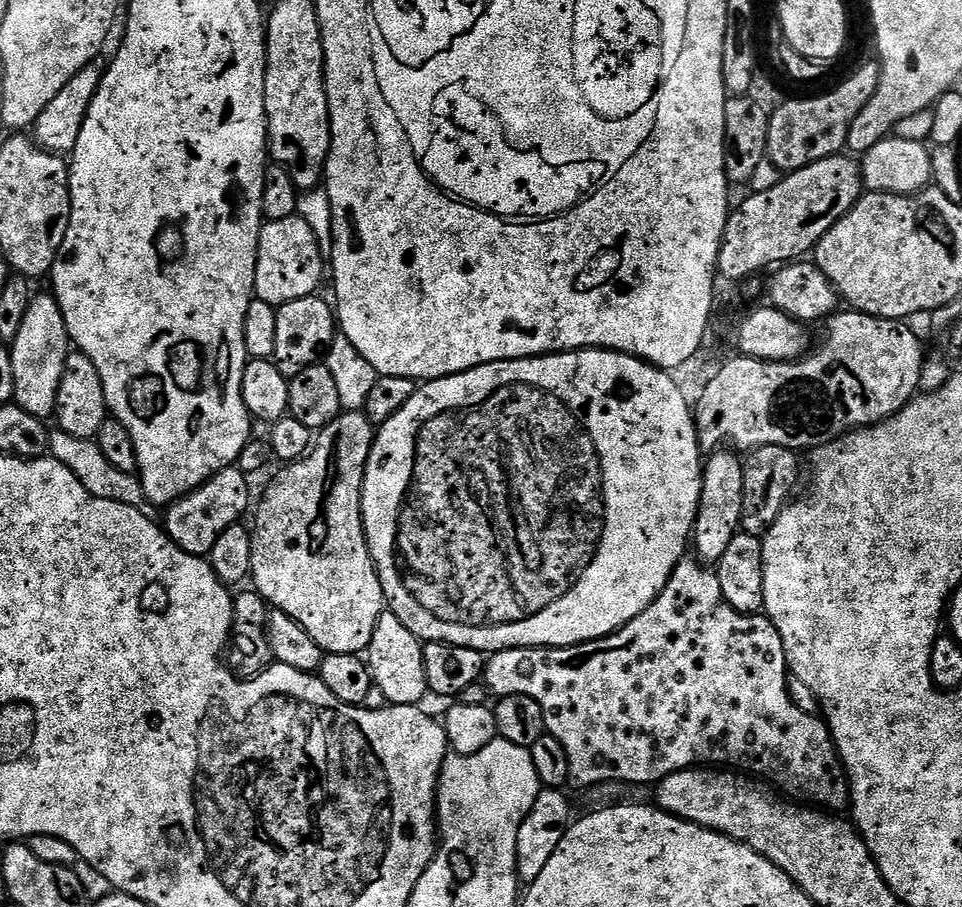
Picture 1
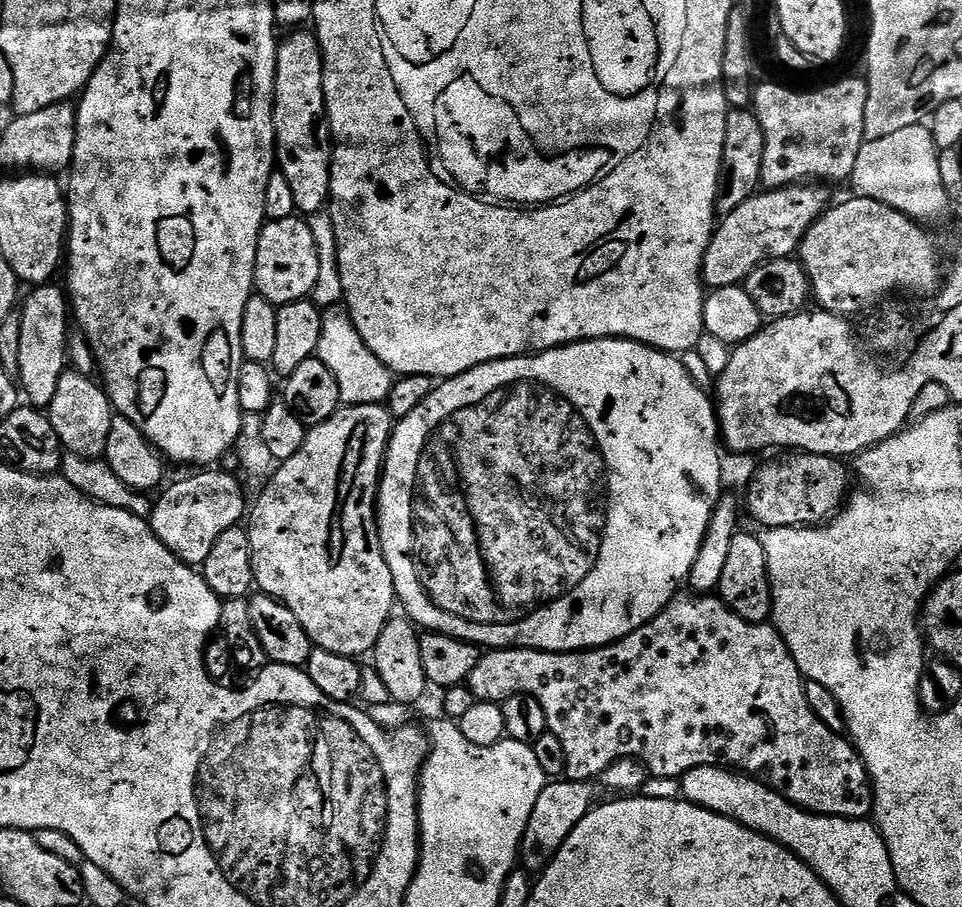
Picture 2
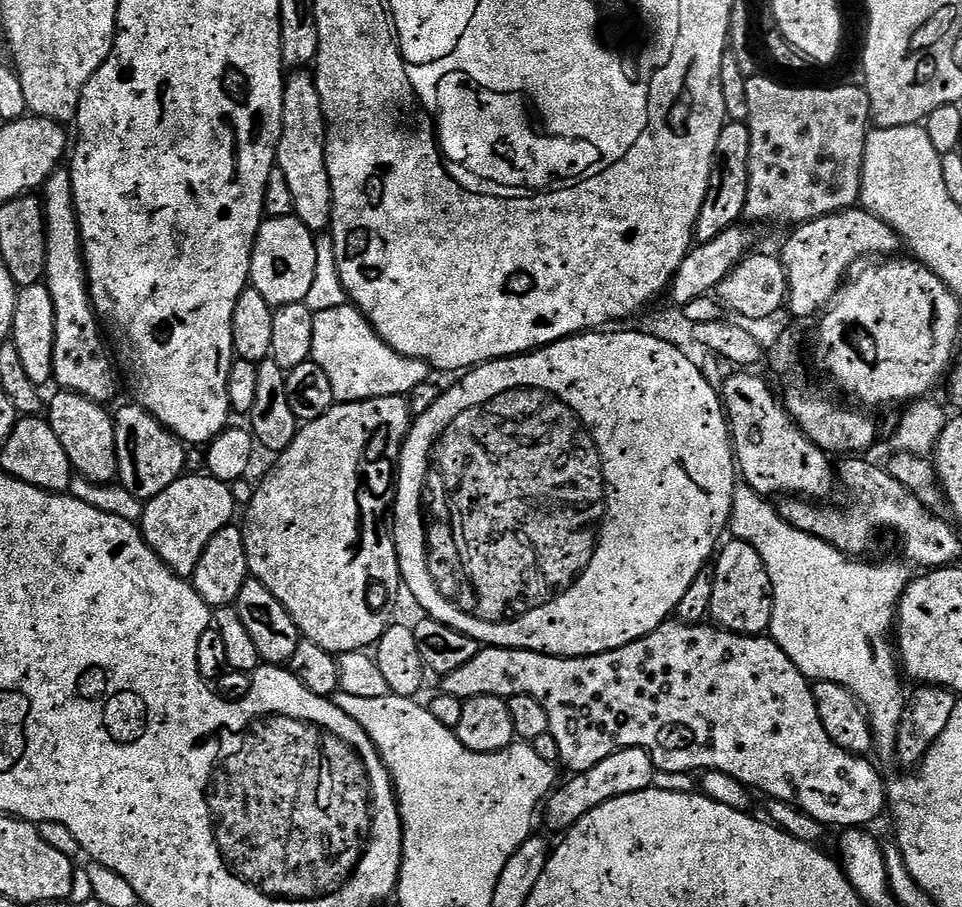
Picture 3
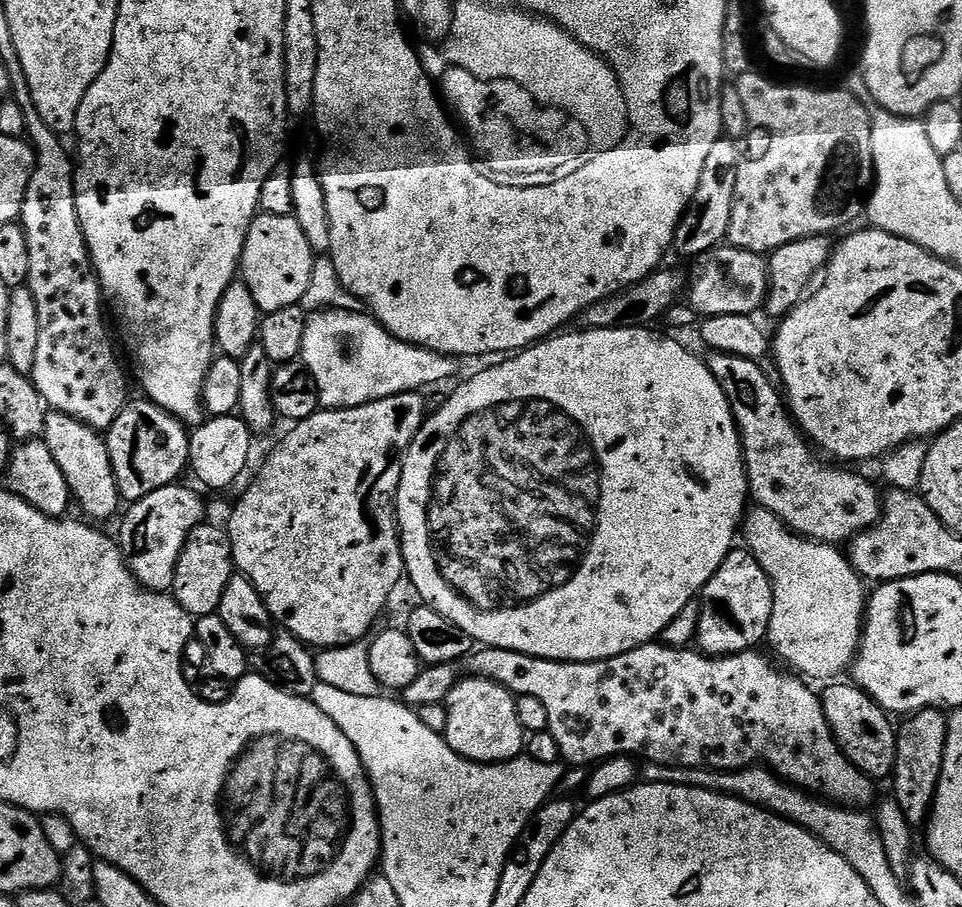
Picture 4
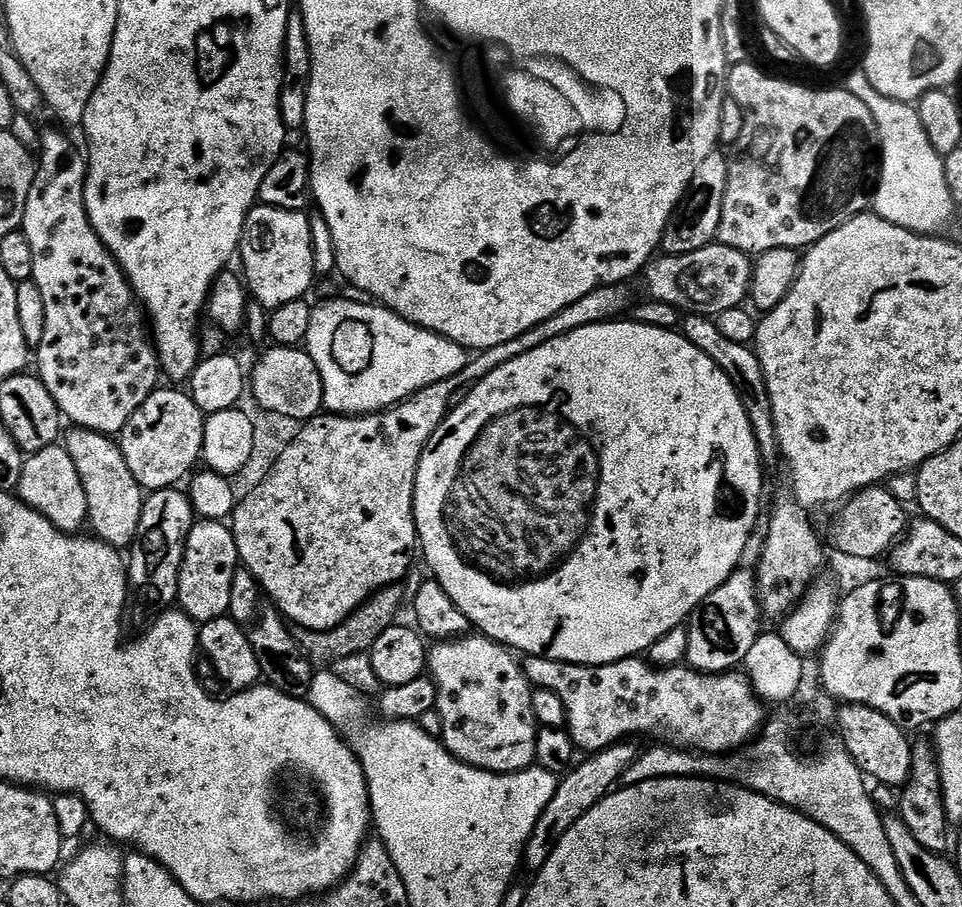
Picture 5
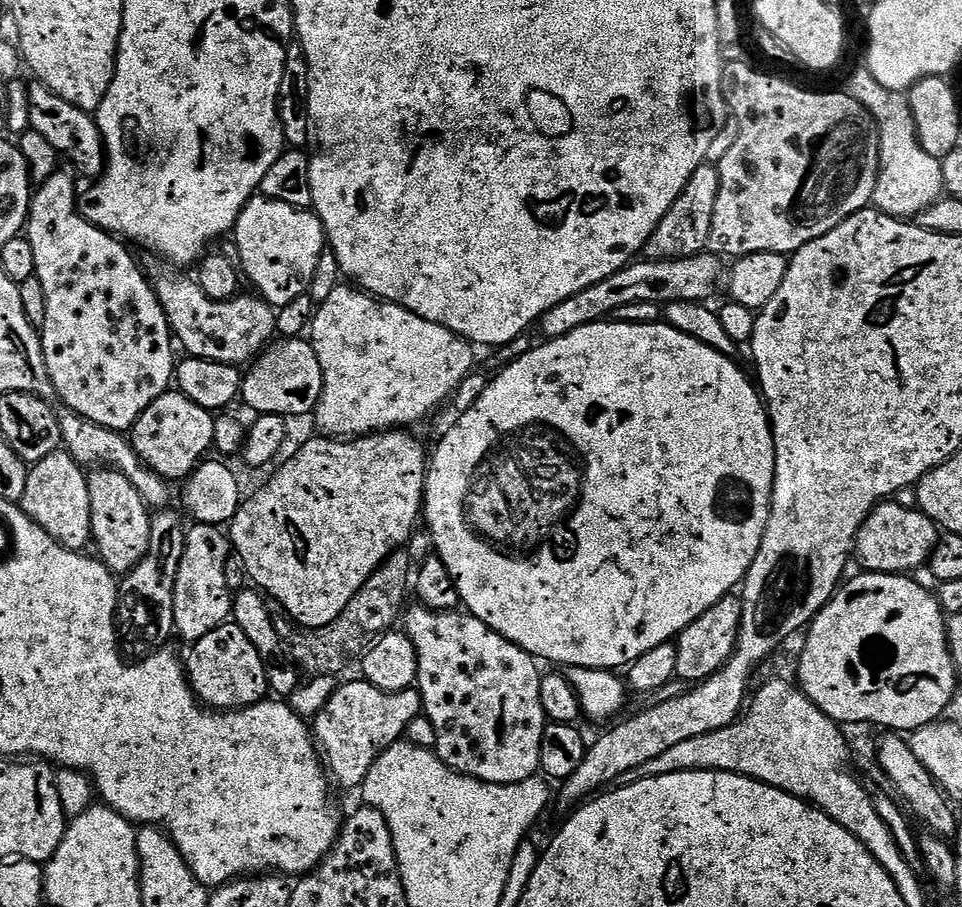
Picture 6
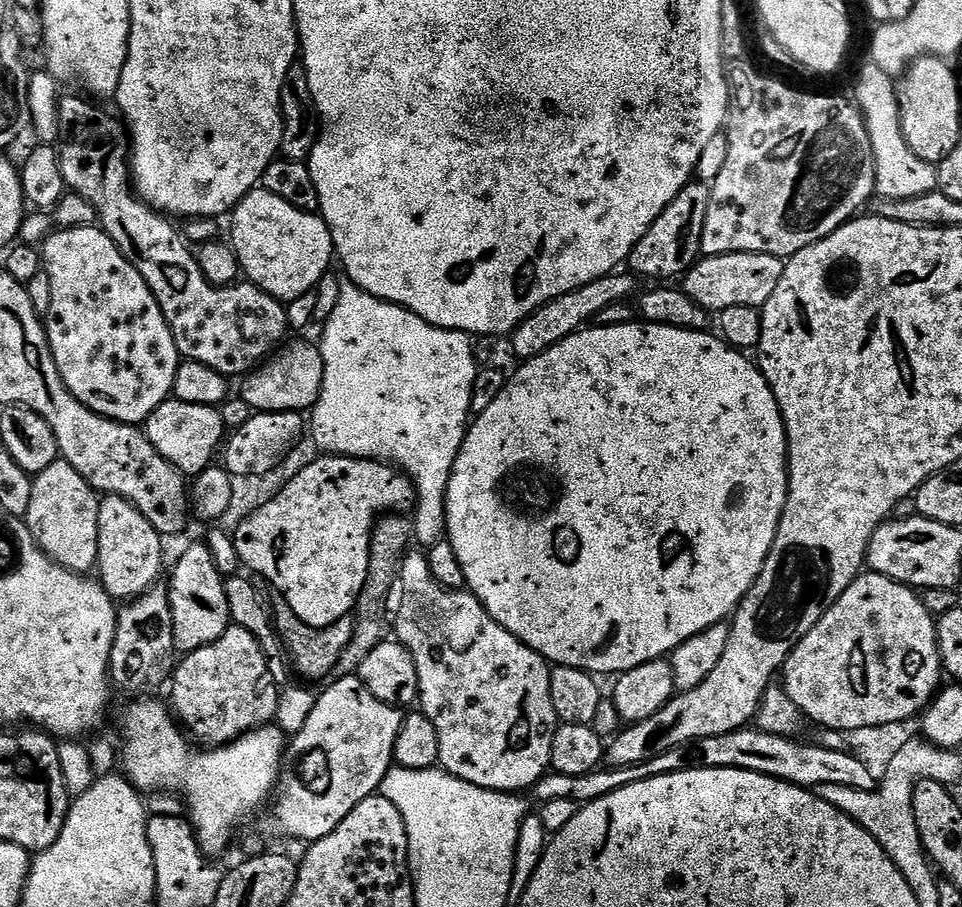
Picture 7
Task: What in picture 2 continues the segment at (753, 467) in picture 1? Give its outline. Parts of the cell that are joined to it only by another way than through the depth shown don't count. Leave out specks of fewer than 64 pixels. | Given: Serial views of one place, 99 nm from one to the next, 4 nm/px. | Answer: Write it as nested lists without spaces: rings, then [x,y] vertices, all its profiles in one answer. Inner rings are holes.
[[[801,452],[792,454],[789,460],[776,460],[773,464],[764,464],[752,476],[752,481],[748,484],[748,512],[761,524],[761,529],[767,530],[770,528],[798,528],[801,526],[820,526],[832,519],[846,503],[846,497],[849,495],[850,487],[848,488],[848,472],[850,476],[850,468],[848,468],[843,459],[833,458],[831,456],[815,456],[809,452]]]

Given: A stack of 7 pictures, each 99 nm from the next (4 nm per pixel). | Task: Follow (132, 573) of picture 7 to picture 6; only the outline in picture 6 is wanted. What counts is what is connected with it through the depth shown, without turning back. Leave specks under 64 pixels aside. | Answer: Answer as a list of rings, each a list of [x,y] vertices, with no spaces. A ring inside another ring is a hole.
[[[96,466],[87,473],[90,502],[91,543],[96,544],[95,555],[114,574],[133,572],[142,562],[150,546],[152,516],[148,504],[138,494],[134,482],[117,468]]]

